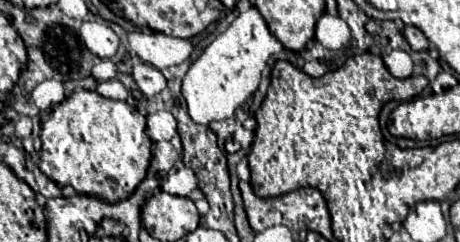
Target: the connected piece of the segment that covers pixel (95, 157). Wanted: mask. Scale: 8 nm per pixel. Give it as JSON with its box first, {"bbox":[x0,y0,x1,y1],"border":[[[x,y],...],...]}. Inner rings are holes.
{"bbox":[40,89,152,203],"border":[[[88,89],[74,91],[46,115],[40,139],[40,171],[58,185],[70,185],[74,191],[104,203],[130,197],[146,177],[152,159],[146,117],[126,101],[106,99]]]}

